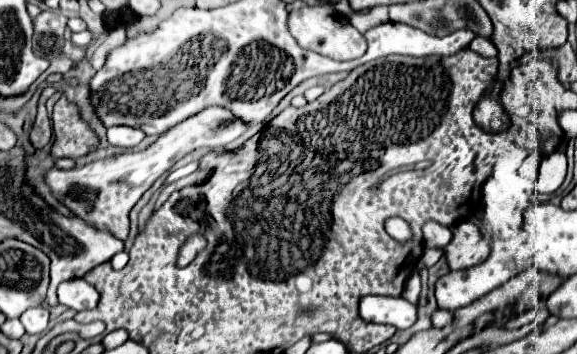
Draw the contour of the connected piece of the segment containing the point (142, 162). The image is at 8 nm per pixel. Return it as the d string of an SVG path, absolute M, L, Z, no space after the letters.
M209 107L185 119L183 123L175 125L173 129L161 133L159 139L143 151L127 151L111 155L87 163L83 167L73 167L69 171L51 169L45 173L45 183L49 185L53 197L65 203L65 207L69 207L75 217L83 219L93 227L107 229L117 239L125 241L129 235L129 211L143 197L143 193L175 165L175 161L201 147L207 149L223 147L233 139L237 139L241 133L245 133L245 129L247 125L241 123L237 117L233 117L231 111L225 111L223 107Z

